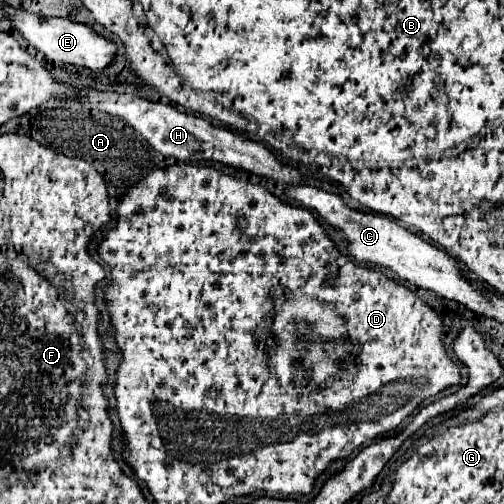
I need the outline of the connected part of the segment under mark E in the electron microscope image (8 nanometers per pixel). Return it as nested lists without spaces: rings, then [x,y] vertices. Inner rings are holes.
[[[5,6],[5,12],[11,24],[23,34],[23,38],[55,64],[77,64],[89,70],[103,70],[115,62],[117,46],[111,40],[93,32],[85,24],[73,22],[69,18],[45,18],[39,14],[31,14],[27,10],[15,10],[11,6]]]

